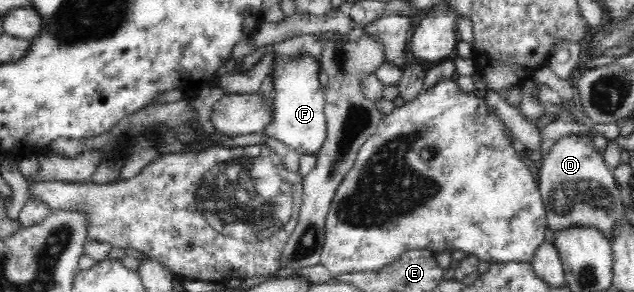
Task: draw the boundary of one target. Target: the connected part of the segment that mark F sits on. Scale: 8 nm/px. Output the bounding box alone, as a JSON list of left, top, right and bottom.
[263,56,327,156]

